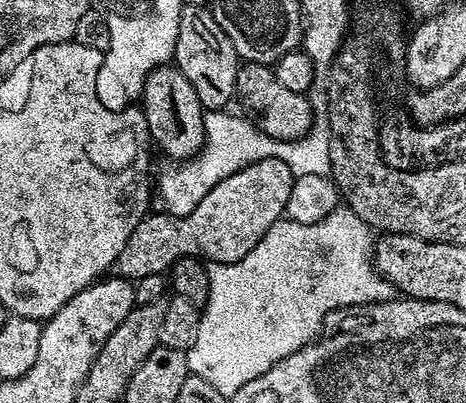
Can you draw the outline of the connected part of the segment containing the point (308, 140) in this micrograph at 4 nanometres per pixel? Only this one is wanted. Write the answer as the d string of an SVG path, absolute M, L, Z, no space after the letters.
M209 110L205 113L205 145L201 147L197 155L189 160L179 160L170 163L169 169L161 176L161 198L165 202L164 211L171 215L190 215L203 201L208 192L225 178L229 178L237 171L243 170L249 164L257 163L261 159L277 158L290 167L297 176L305 174L317 174L329 176L331 172L331 161L329 158L329 134L324 127L314 126L300 140L281 141L260 131L252 119L244 115L232 116L229 110Z

